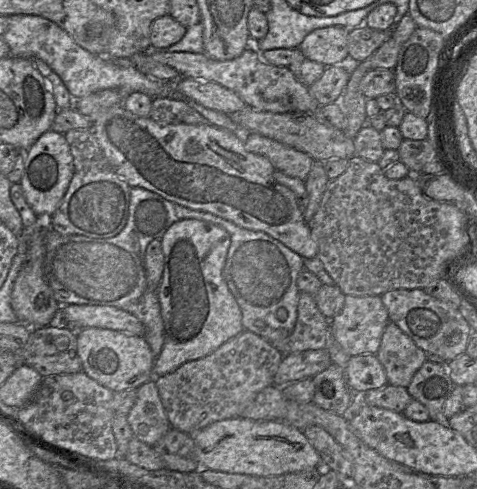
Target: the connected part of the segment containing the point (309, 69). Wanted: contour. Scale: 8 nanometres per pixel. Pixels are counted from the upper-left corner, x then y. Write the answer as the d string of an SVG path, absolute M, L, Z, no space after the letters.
M299 48L271 49L260 52L267 63L288 68L296 79L306 87L310 87L323 74L326 66L304 56Z

